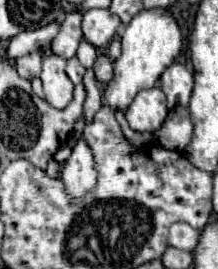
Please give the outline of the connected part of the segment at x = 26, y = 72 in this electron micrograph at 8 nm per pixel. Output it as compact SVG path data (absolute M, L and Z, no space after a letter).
M32 52L32 54L26 54L26 56L18 58L16 70L18 70L18 74L20 74L22 78L32 80L32 78L40 76L40 70L42 70L42 68L40 68L40 62L42 62L40 52Z

